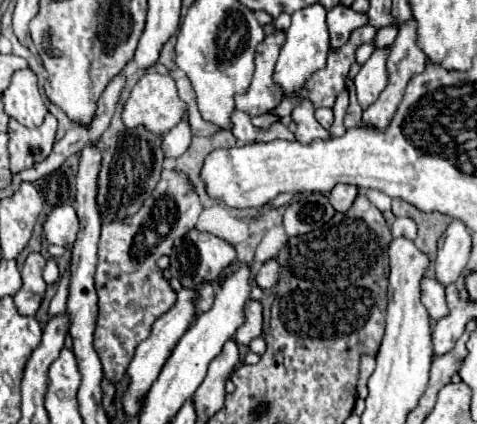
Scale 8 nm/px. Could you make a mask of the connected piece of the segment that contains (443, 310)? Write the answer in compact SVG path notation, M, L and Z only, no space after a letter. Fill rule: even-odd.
M424 277L424 281L422 281L422 303L424 303L424 307L428 309L428 313L434 321L448 315L444 287L436 279Z

